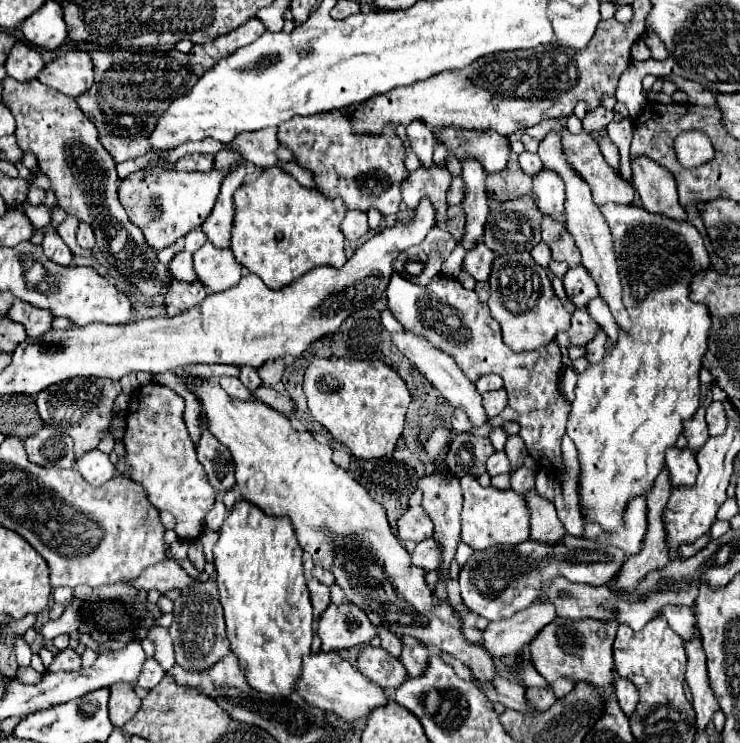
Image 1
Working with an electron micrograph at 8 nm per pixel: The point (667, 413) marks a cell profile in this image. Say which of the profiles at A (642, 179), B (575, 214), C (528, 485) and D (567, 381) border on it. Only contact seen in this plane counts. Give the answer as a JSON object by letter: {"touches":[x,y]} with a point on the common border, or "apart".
{"A":{"touches":[660,213]},"B":{"touches":[618,272]},"C":"apart","D":{"touches":[574,389]}}

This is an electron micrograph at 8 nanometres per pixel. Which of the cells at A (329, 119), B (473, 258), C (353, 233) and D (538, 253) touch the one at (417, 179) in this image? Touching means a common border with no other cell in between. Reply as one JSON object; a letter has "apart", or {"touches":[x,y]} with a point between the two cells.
{"A":{"touches":[400,187]},"B":"apart","C":"apart","D":"apart"}

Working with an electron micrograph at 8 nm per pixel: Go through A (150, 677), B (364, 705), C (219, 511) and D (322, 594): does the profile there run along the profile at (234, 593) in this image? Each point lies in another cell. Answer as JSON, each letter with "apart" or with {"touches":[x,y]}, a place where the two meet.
{"A":"apart","B":{"touches":[301,670]},"C":{"touches":[224,520]},"D":{"touches":[310,598]}}

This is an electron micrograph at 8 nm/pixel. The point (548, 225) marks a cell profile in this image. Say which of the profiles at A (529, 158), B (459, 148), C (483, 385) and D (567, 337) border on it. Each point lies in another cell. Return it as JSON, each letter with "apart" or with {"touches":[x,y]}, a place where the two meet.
{"A":"apart","B":"apart","C":"apart","D":"apart"}

